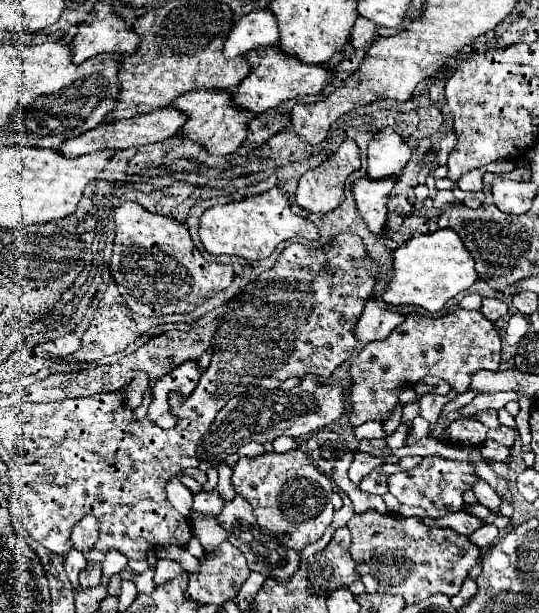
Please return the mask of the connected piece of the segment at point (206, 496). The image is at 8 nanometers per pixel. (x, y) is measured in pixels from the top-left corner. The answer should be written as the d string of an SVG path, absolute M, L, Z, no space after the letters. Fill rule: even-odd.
M200 490L198 494L194 494L194 506L198 512L206 512L210 510L210 514L218 514L224 508L226 502L220 502L220 494L216 494L214 490Z

